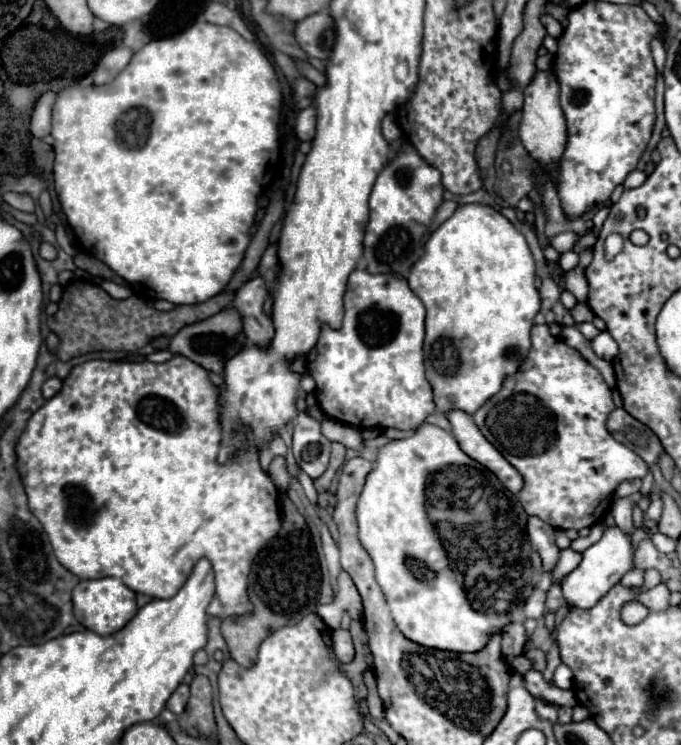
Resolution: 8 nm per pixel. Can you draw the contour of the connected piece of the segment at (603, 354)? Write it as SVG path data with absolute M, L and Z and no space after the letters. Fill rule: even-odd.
M602 331L598 337L594 337L590 341L594 353L600 357L600 359L606 359L606 361L612 361L616 355L618 355L618 345L614 343L614 339L610 337L608 331Z

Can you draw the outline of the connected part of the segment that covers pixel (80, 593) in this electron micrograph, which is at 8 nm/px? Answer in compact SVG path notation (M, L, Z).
M102 577L102 579L88 579L80 581L78 587L72 591L72 603L74 603L74 615L76 619L90 631L106 637L114 631L122 629L136 613L136 593L128 589L120 579L116 577Z

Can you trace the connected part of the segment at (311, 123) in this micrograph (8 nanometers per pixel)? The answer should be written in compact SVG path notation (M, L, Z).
M310 105L296 115L296 125L294 125L298 141L312 141L316 133L316 107Z

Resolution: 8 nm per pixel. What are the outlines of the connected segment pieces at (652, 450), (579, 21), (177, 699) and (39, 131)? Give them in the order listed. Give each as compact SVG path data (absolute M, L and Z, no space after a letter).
M614 409L610 413L608 429L610 429L610 433L614 435L616 441L630 447L648 465L656 465L660 461L660 455L664 453L660 439L644 423L636 421L624 409Z
M582 3L568 15L566 27L558 39L554 73L560 83L560 105L568 125L568 145L562 155L560 175L556 179L562 209L570 217L578 217L602 203L606 203L616 185L620 185L630 171L636 169L654 129L654 87L656 67L650 51L654 37L662 37L662 29L654 23L640 5L614 3Z
M182 683L182 685L172 693L172 697L168 699L166 707L168 707L172 713L180 715L180 713L184 711L186 703L188 703L188 685L186 685L186 683Z
M44 93L38 99L36 107L34 107L32 123L30 123L30 133L34 137L38 137L38 139L50 133L50 111L52 111L54 99L56 99L56 93Z

